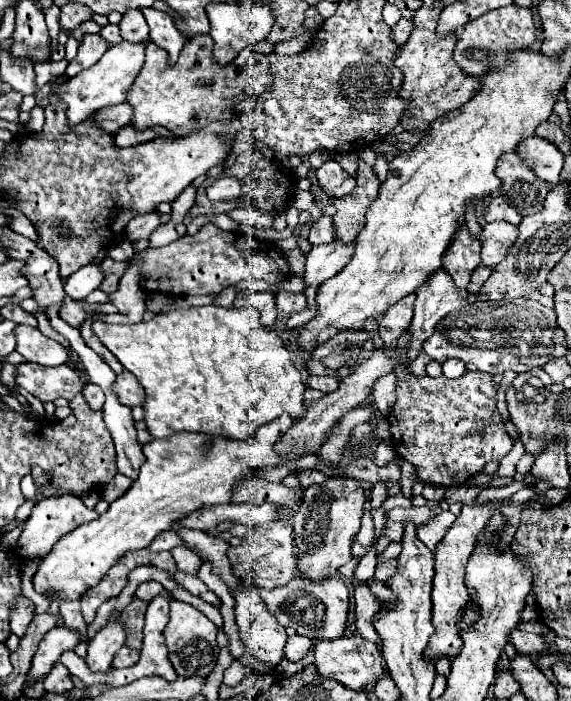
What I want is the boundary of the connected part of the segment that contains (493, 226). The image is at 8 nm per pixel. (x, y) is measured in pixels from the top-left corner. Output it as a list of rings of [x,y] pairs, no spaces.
[[[507,221],[487,223],[481,233],[483,239],[481,263],[487,267],[495,267],[499,261],[503,261],[507,249],[515,245],[515,237],[517,237],[517,225],[511,225]]]

